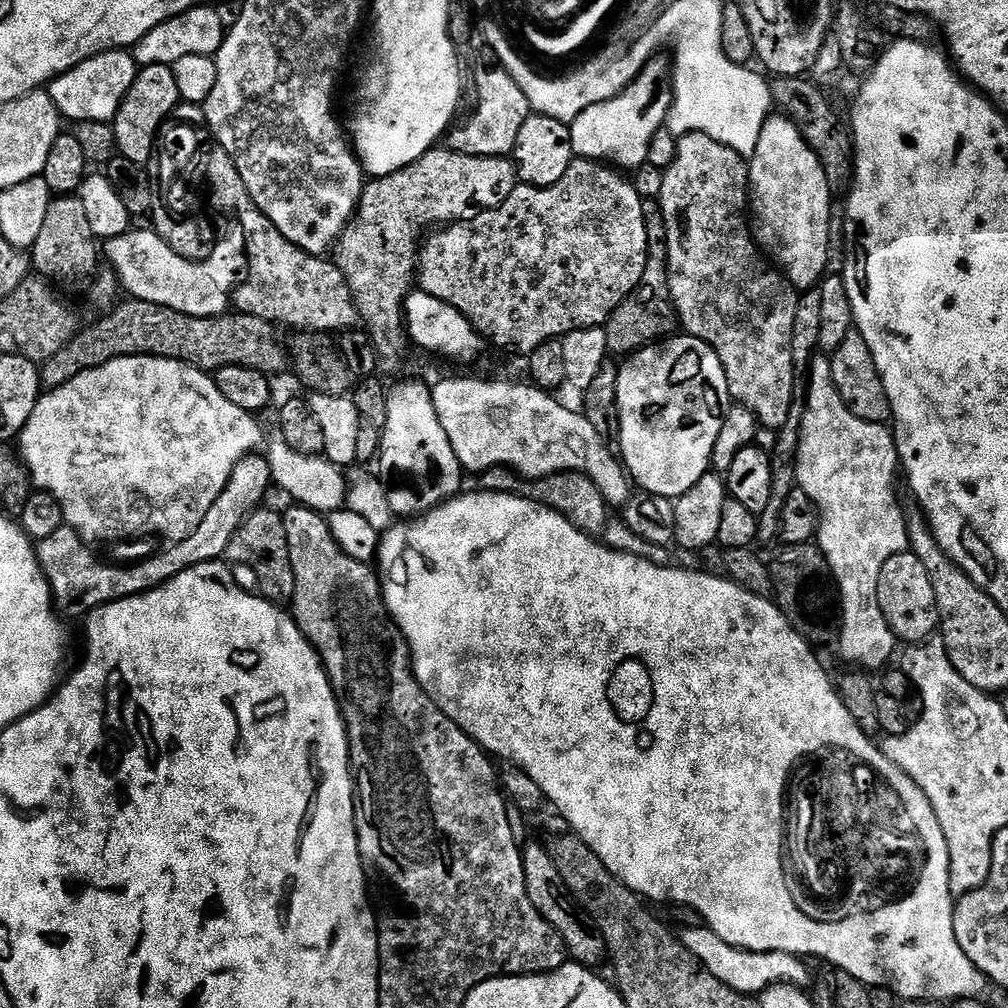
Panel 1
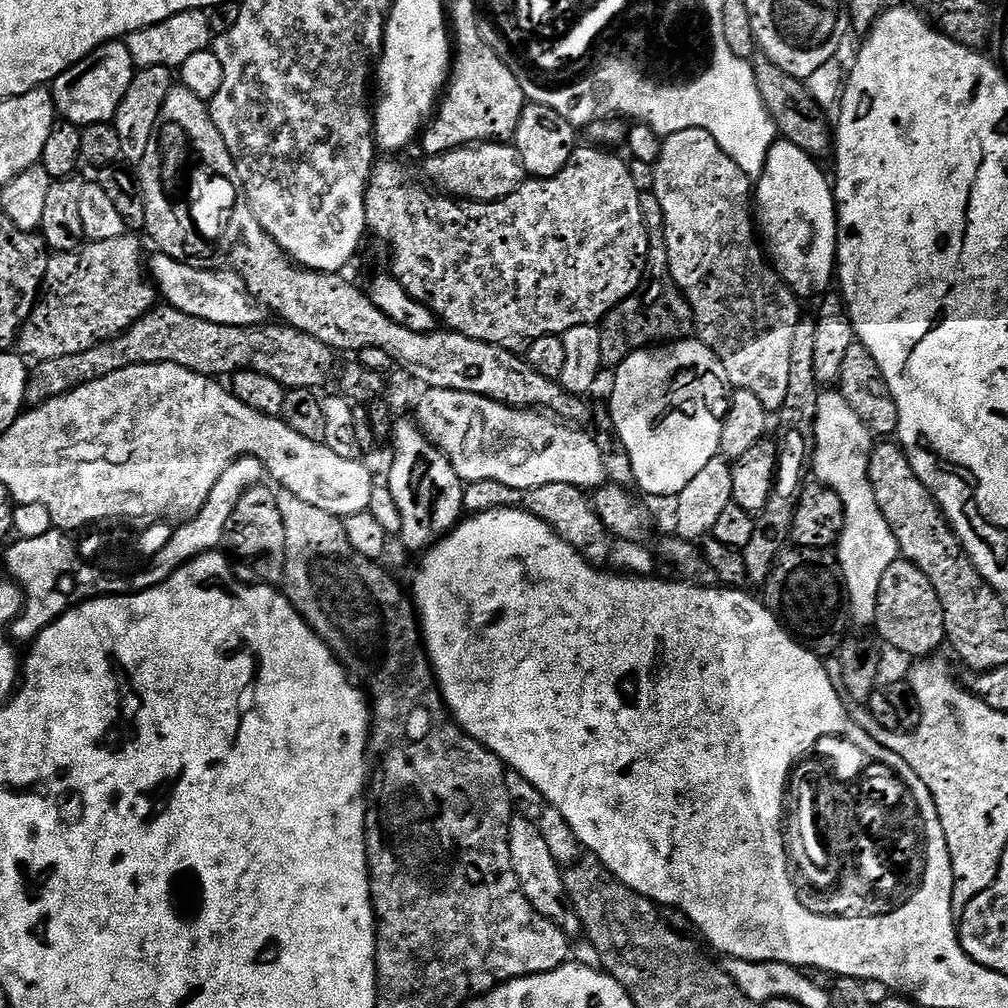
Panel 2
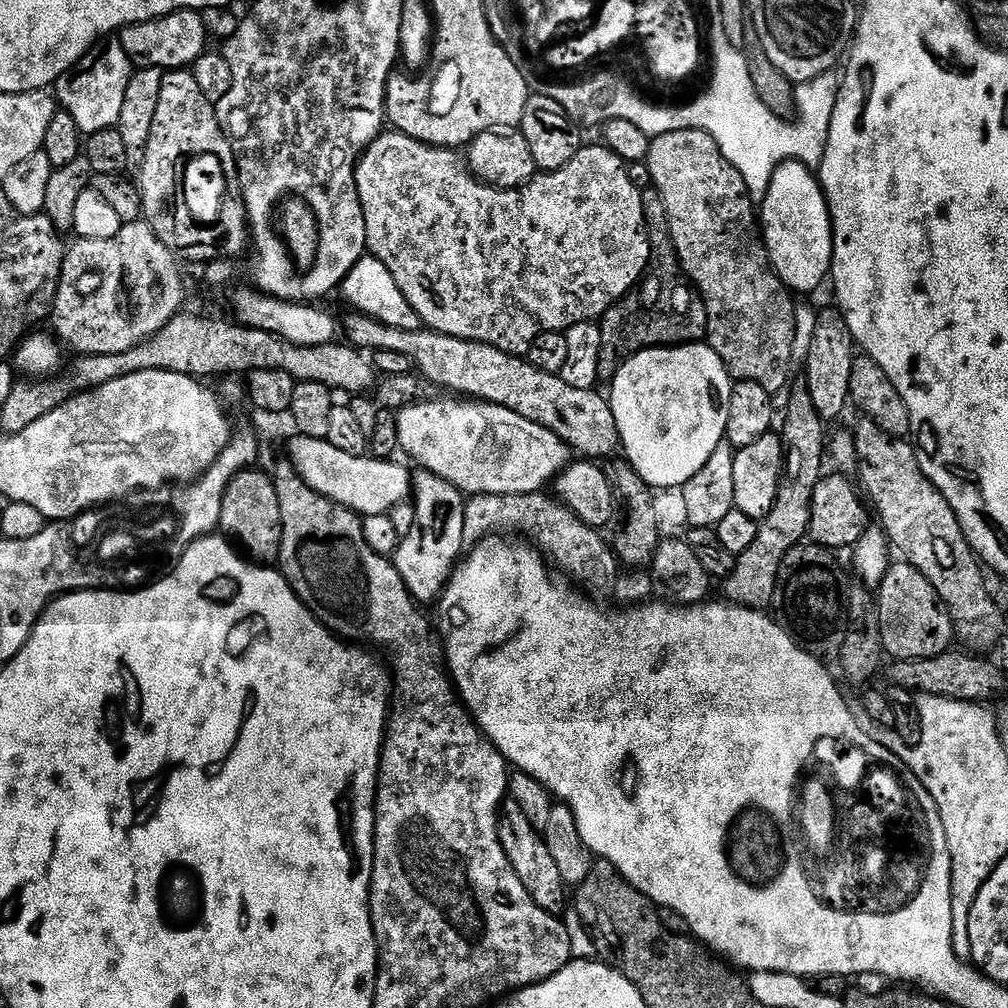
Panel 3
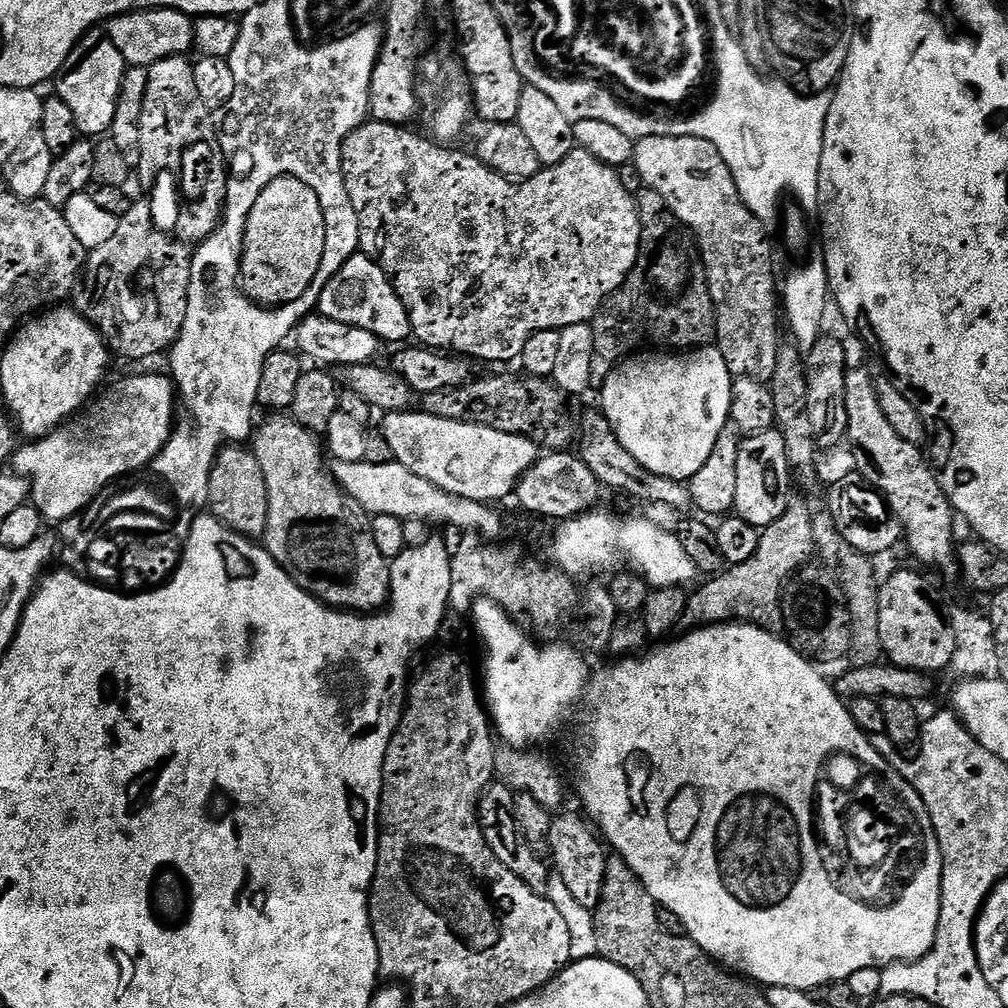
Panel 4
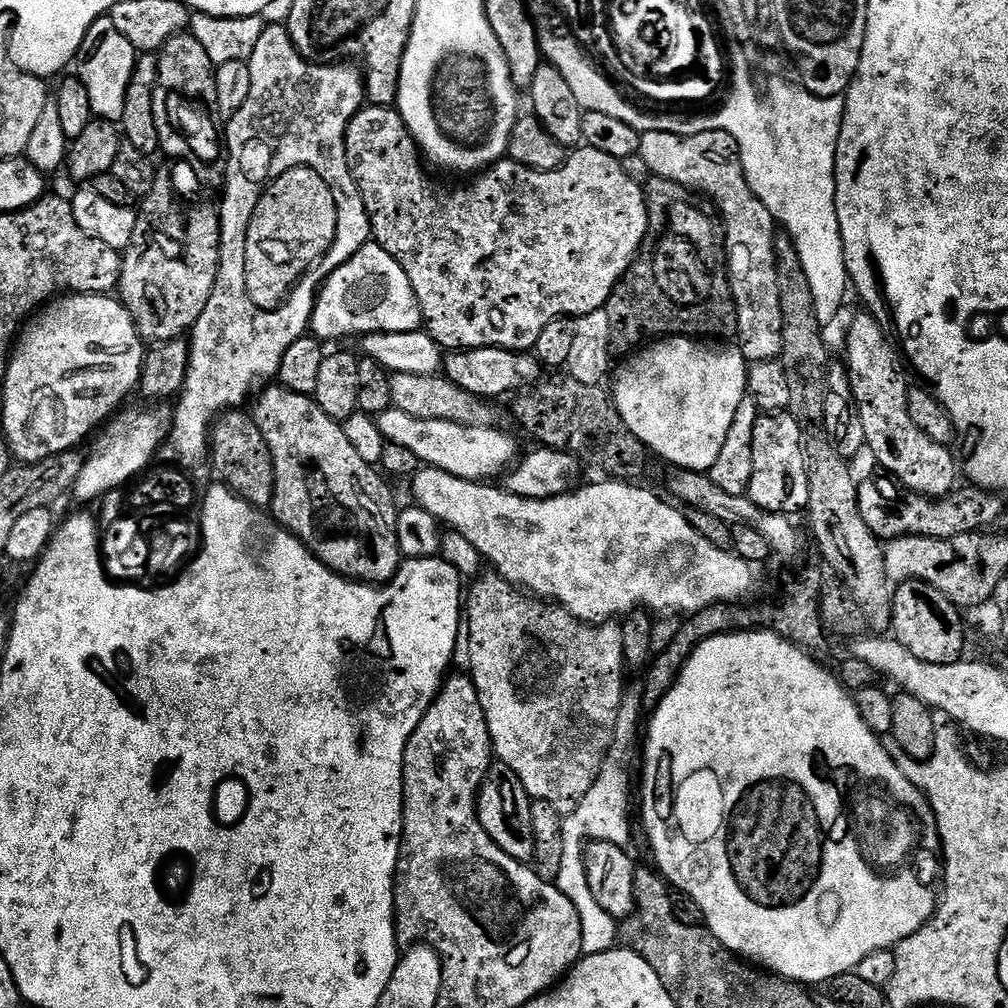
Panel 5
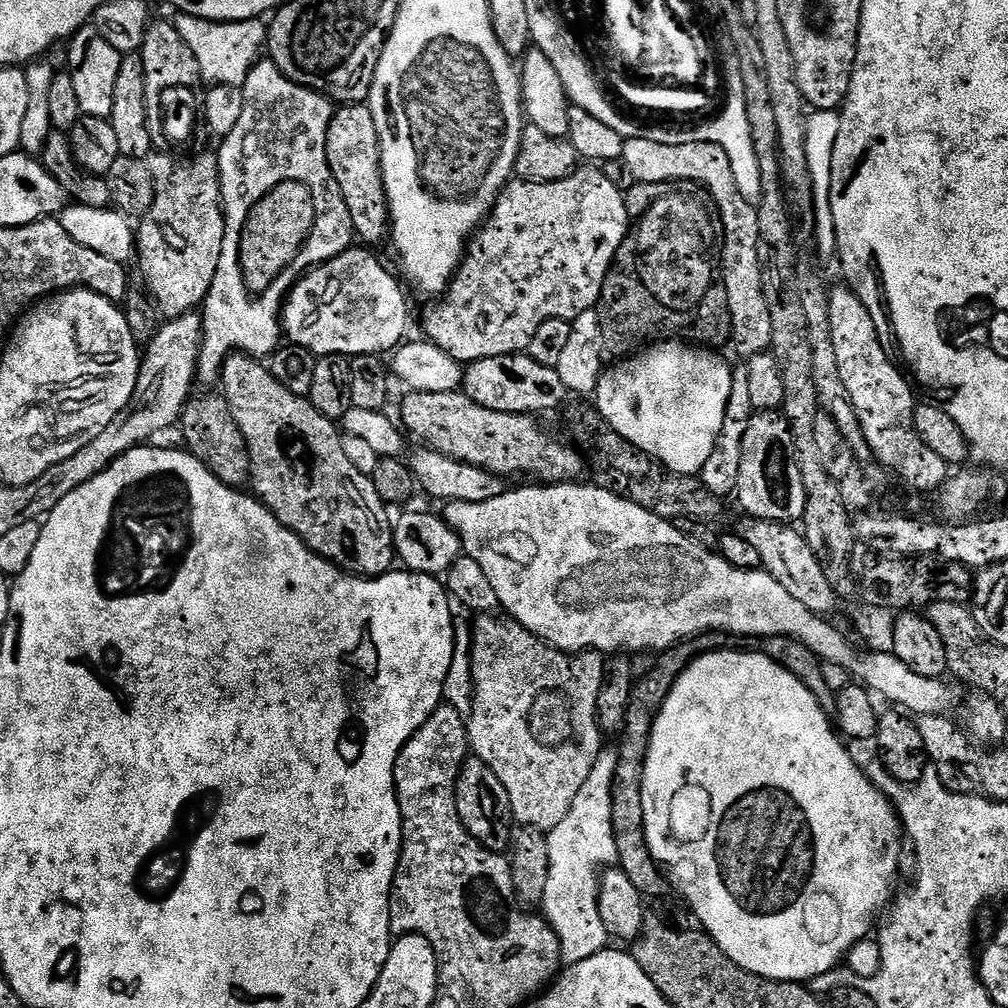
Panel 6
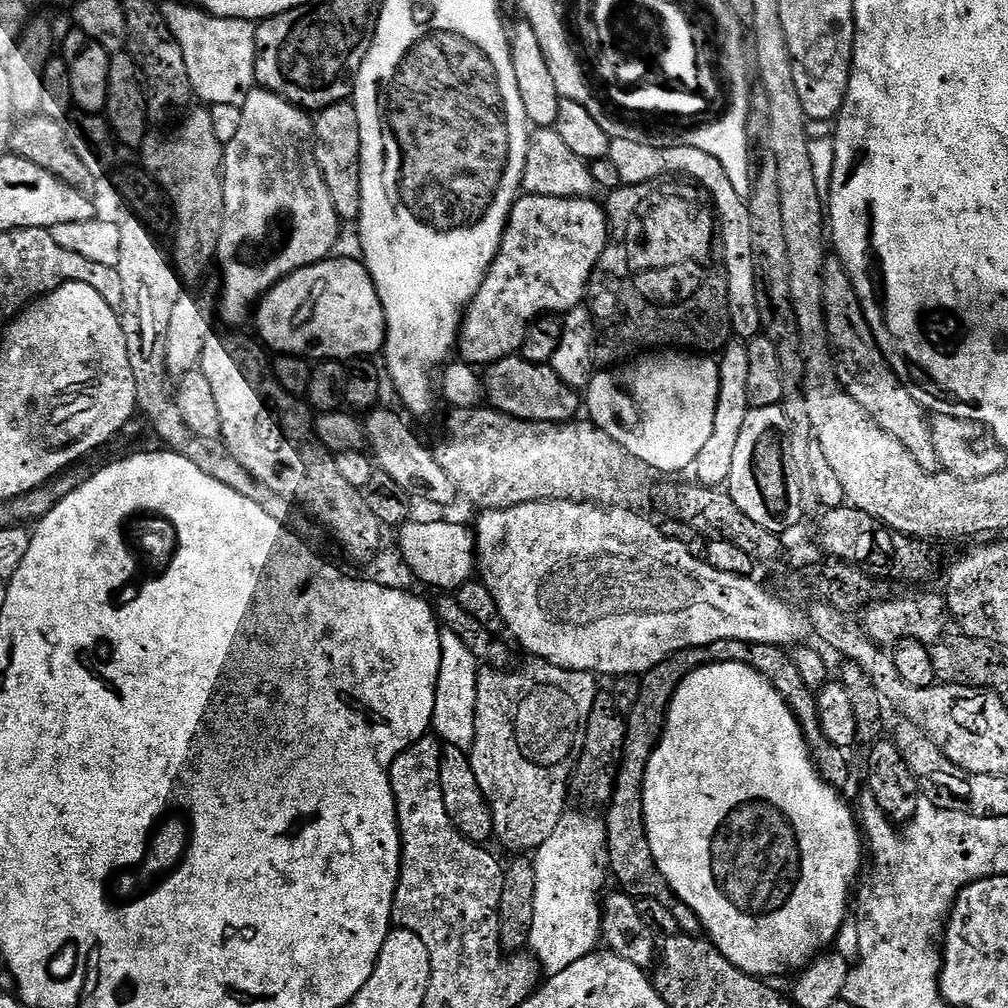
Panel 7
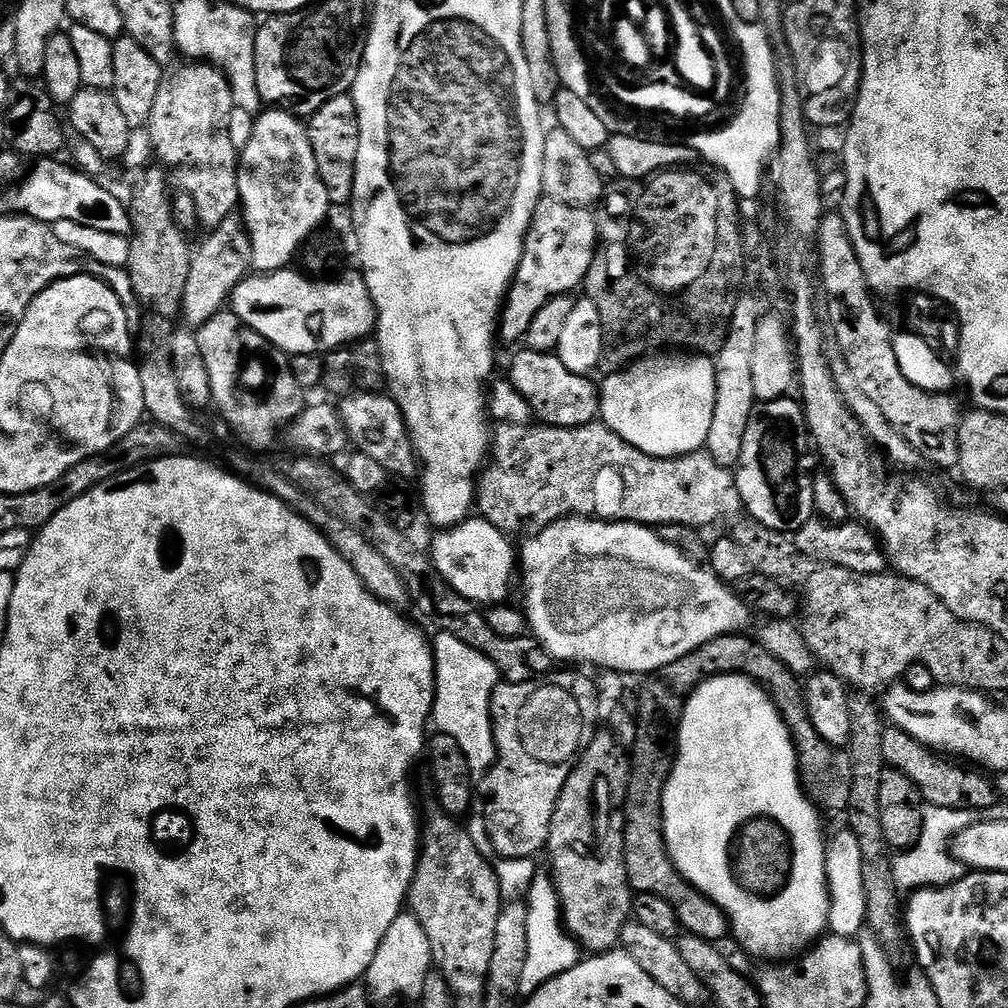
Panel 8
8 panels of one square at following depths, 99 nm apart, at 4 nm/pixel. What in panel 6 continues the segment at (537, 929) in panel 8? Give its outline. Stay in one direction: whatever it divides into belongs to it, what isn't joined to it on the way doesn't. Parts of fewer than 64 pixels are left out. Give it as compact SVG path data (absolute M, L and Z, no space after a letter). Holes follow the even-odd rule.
M617 745L601 747L589 777L579 790L578 800L546 836L550 866L541 902L542 914L559 938L561 961L568 966L605 949L610 938L600 919L598 898L602 871L619 865L613 834L612 798L619 753Z

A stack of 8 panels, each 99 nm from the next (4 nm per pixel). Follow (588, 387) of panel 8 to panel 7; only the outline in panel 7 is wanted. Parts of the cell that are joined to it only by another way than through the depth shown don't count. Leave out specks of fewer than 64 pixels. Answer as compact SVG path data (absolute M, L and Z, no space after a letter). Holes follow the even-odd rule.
M523 355L507 356L491 365L486 372L486 400L491 407L507 416L517 416L519 420L552 420L553 418L577 415L582 408L582 400L577 389L571 388L553 370L551 363L535 364ZM488 372L488 376L487 376ZM576 412L576 413L575 413ZM560 415L560 416L556 416ZM568 415L568 416L564 416Z

